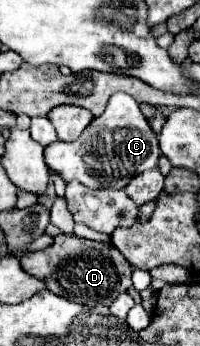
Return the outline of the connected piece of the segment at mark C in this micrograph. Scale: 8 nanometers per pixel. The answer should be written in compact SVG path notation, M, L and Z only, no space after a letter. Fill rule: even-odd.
M114 93L106 105L106 111L92 119L92 123L76 141L68 145L62 141L56 143L60 145L48 145L44 149L44 161L50 171L58 173L66 183L78 181L90 189L122 189L130 183L132 175L154 169L160 157L158 135L150 129L138 103L126 93ZM70 149L74 151L74 159L70 159Z

